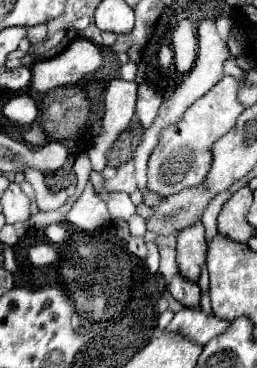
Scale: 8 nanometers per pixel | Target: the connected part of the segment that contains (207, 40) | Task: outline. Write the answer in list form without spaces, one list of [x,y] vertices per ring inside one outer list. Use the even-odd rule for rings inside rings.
[[[202,20],[200,26],[198,26],[198,54],[196,54],[196,62],[192,66],[192,70],[184,76],[182,84],[176,88],[172,100],[168,104],[162,104],[160,106],[160,114],[158,118],[154,120],[154,124],[144,132],[144,140],[142,140],[142,146],[136,148],[136,154],[134,154],[134,164],[136,164],[136,178],[138,178],[138,186],[142,190],[146,190],[146,162],[158,142],[158,134],[160,130],[164,130],[164,126],[170,126],[172,122],[176,122],[176,118],[180,118],[180,114],[200,96],[204,96],[222,76],[224,76],[224,62],[230,58],[230,50],[226,46],[226,42],[220,38],[220,34],[216,32],[216,24],[214,20]]]

